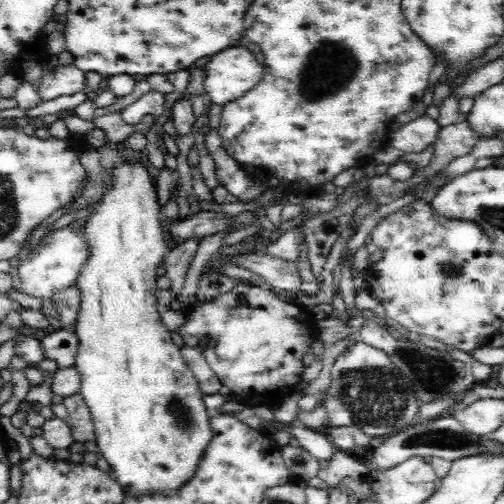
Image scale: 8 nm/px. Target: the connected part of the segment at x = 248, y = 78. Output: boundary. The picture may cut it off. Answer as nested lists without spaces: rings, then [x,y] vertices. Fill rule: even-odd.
[[[244,46],[213,55],[206,64],[204,88],[214,103],[224,106],[234,102],[262,80],[264,65],[254,55]]]

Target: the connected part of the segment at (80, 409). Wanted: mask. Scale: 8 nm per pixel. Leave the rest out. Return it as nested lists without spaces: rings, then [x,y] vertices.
[[[79,393],[64,398],[61,404],[49,404],[50,410],[55,417],[68,423],[71,428],[73,442],[96,442],[96,433],[89,413],[89,408],[84,404]]]

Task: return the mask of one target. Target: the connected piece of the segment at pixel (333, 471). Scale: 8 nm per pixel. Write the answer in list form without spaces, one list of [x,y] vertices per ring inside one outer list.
[[[334,448],[334,452],[331,452],[332,460],[327,461],[325,468],[320,467],[315,476],[318,476],[325,487],[341,488],[340,480],[347,476],[355,478],[365,478],[370,471],[361,465],[359,458],[355,454],[347,451],[340,450],[340,448]]]

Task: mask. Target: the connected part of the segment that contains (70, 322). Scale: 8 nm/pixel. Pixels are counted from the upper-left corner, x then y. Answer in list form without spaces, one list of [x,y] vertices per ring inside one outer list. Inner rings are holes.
[[[76,285],[42,298],[39,311],[46,318],[50,330],[73,327],[80,310],[80,293]]]

